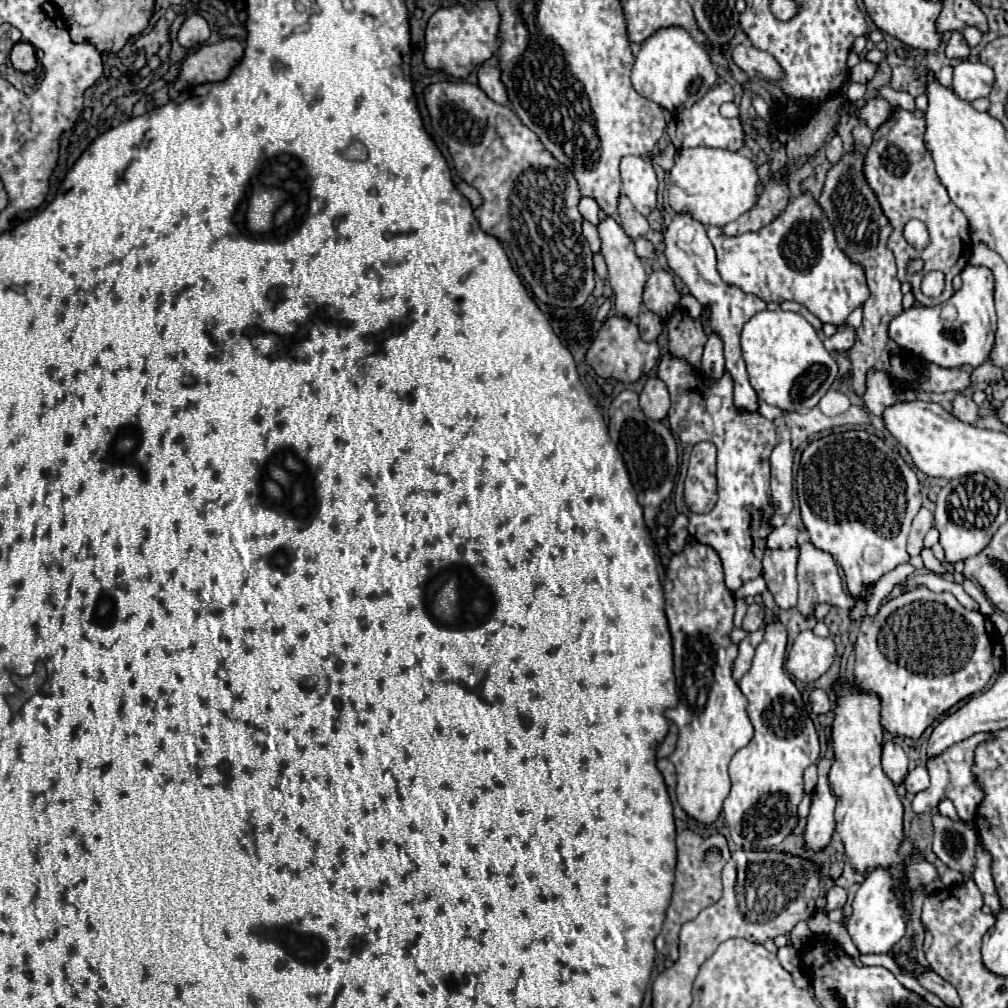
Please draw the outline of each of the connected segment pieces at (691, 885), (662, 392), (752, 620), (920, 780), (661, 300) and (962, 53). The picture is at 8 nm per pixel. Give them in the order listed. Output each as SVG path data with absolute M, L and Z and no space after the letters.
M682 830L678 834L678 864L676 864L676 880L674 880L674 894L672 904L668 908L666 924L656 938L656 950L662 952L666 958L678 958L678 932L684 922L694 920L700 910L712 906L722 896L722 868L730 860L730 848L722 834L712 834L708 838L696 834L694 830Z
M650 376L646 380L646 384L640 392L640 408L652 420L666 418L666 414L670 410L670 398L668 398L668 388L660 378Z
M750 604L748 606L748 612L744 616L744 622L742 622L742 628L746 632L754 632L758 630L760 626L764 624L764 604Z
M916 766L904 780L906 792L910 792L910 794L918 794L918 792L926 790L928 784L930 784L930 776L928 776L928 770L922 766Z
M654 270L644 286L644 306L662 318L668 318L680 302L674 278L666 270Z
M954 30L952 36L950 36L950 40L946 42L946 56L954 58L954 60L964 60L968 56L968 52L970 52L970 46L964 40L962 32Z

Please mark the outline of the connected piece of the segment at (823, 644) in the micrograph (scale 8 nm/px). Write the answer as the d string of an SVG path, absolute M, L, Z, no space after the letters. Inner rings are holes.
M806 630L800 632L792 644L786 660L786 670L802 682L814 682L830 668L834 654L836 648L830 638L820 638L812 630Z

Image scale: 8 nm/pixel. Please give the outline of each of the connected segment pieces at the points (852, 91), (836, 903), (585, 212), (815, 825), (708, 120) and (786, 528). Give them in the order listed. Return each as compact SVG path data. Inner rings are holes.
M850 82L850 88L846 92L846 100L848 102L858 102L866 92L866 84L858 84L858 82Z
M840 886L830 888L826 894L826 912L836 910L836 908L844 908L844 904L846 904L846 890Z
M582 196L580 198L580 202L578 202L578 210L580 210L580 214L586 218L586 220L590 220L594 226L596 226L596 222L600 222L600 208L598 208L598 204L596 204L596 200L594 198L588 198L588 196Z
M822 758L818 762L818 784L812 792L812 806L810 806L808 824L804 830L806 846L812 850L822 850L824 846L828 846L834 832L836 798L832 796L832 790L828 784L830 766L832 766L832 760L828 758Z
M724 82L724 84L718 84L712 90L708 90L708 94L700 102L696 102L692 108L678 112L670 124L672 144L678 150L680 148L694 148L694 146L712 146L712 148L724 148L724 150L736 152L738 148L742 148L744 146L744 132L742 132L740 118L724 118L718 112L722 102L732 102L732 100L734 100L734 92L732 92L730 84Z
M784 524L780 528L774 528L768 536L766 546L768 548L792 548L798 544L798 530L790 524Z

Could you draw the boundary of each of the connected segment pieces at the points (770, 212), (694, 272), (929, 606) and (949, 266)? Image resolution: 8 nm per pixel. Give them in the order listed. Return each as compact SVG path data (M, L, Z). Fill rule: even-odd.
M776 180L768 182L752 210L742 214L738 220L724 226L724 234L736 236L742 232L756 232L764 226L768 226L776 216L784 212L784 208L790 202L790 192L786 184L780 184Z
M676 214L674 216L672 224L664 232L664 242L666 242L666 258L668 258L670 268L682 278L682 282L686 284L690 294L696 296L702 306L710 306L710 310L712 310L712 314L710 314L710 318L704 326L706 326L706 334L716 332L716 334L720 334L722 342L724 342L726 370L734 378L734 402L736 402L736 406L742 408L742 410L748 410L748 412L756 412L758 410L758 404L756 404L758 396L748 382L746 364L744 364L744 358L742 358L742 352L740 352L740 332L742 332L744 322L748 322L748 318L752 318L752 314L762 312L766 308L766 302L760 300L754 294L742 292L738 286L730 286L730 284L722 282L722 278L716 270L714 246L712 246L712 242L708 242L708 236L706 236L706 226L696 222L688 214Z
M918 586L886 600L876 616L862 618L854 682L880 696L884 730L918 740L942 712L980 692L1002 666L1002 642L990 618L964 608L950 592L936 594Z
M896 108L890 120L880 126L874 134L874 142L868 148L866 154L866 164L864 164L864 174L868 178L868 184L876 192L880 206L890 220L894 232L888 240L888 248L896 256L896 266L898 266L898 280L908 282L912 286L914 298L924 304L924 306L936 306L946 302L954 290L952 290L952 278L962 272L962 268L968 264L970 254L972 254L972 242L970 242L970 230L968 230L968 218L964 218L964 212L950 200L944 184L940 182L936 170L934 170L934 160L930 156L930 150L924 144L924 132L926 132L926 118L924 112L914 110L914 112L904 112L902 108ZM918 218L926 224L930 232L930 246L924 248L922 252L914 250L902 236L902 228L908 220ZM914 258L922 258L924 270L920 274L906 274L906 264ZM940 270L946 276L946 286L940 298L928 298L920 292L920 282L922 278L932 272Z

